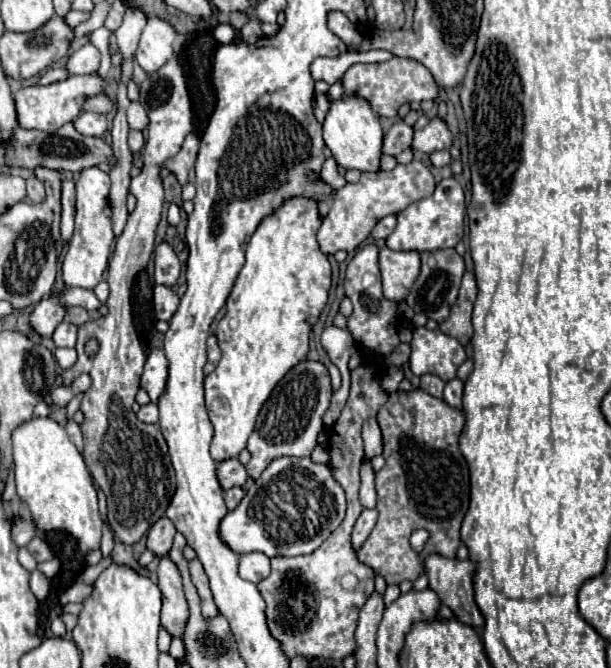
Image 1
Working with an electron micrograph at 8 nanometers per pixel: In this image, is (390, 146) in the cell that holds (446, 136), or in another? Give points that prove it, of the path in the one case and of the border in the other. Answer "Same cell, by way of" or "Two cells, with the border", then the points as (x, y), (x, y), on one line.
Two cells, with the border (412, 147), (414, 129)

